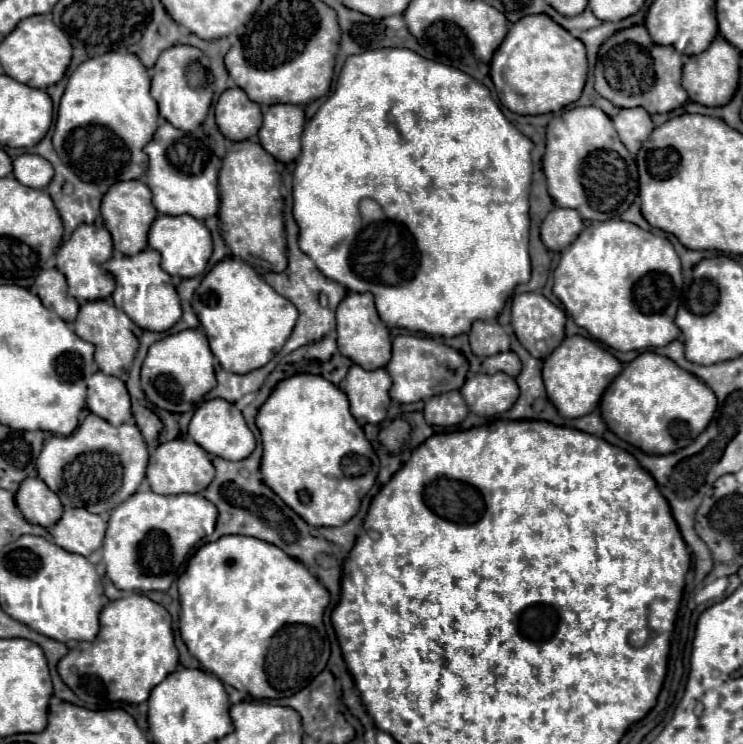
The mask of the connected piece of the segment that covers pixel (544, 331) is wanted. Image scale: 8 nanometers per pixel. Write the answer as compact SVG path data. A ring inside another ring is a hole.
M519 293L513 297L511 325L519 343L537 359L545 359L565 337L565 311L541 293Z

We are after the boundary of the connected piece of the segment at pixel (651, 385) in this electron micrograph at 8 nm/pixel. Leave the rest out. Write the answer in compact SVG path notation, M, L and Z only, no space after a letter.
M651 351L627 363L601 399L607 427L623 441L651 455L665 455L687 447L707 427L715 409L715 393L699 377Z

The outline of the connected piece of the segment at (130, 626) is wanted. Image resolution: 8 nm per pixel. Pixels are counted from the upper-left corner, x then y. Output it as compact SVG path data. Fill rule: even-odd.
M133 593L115 599L101 611L101 629L93 641L81 641L59 659L57 671L63 683L85 703L143 703L151 689L177 669L179 653L173 643L171 615L145 595Z

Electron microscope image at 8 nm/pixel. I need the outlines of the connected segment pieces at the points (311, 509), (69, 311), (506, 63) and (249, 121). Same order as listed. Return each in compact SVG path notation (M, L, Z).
M293 375L283 379L269 399L263 403L257 415L257 427L261 431L263 481L309 525L339 527L345 525L361 505L361 499L373 487L379 473L379 459L365 439L361 425L349 413L347 395L321 375Z
M45 269L35 279L35 293L43 301L43 305L55 311L63 321L71 323L77 317L79 303L67 291L65 275L57 269Z
M527 15L527 19L519 19L519 23L513 23L505 41L495 51L491 61L491 79L495 83L499 101L519 115L541 115L541 113L555 113L567 107L569 103L575 103L583 91L583 85L587 81L587 57L585 57L585 45L571 37L563 27L559 27L551 17L547 15Z
M231 87L219 97L215 105L215 119L227 139L245 141L257 137L261 127L261 109L257 103L247 99L243 89Z

